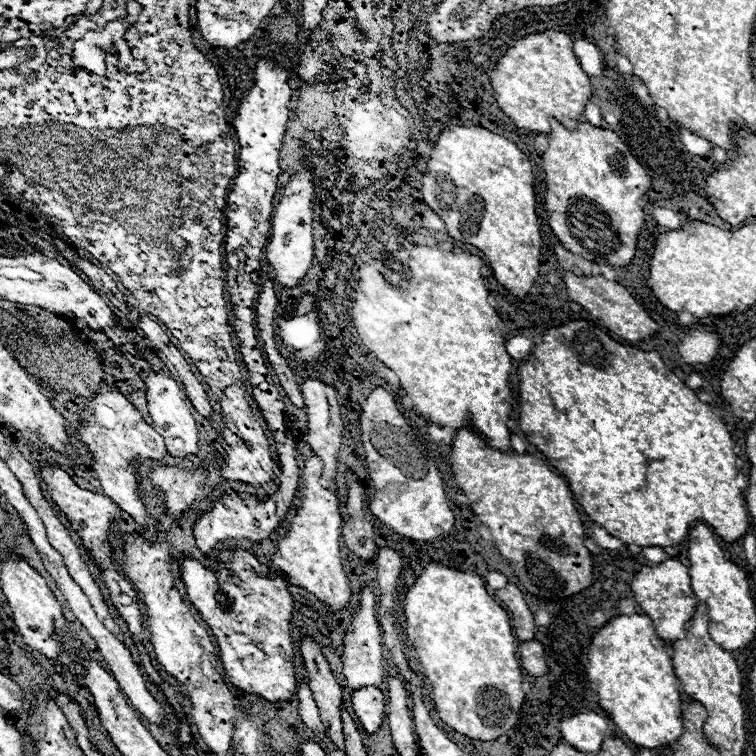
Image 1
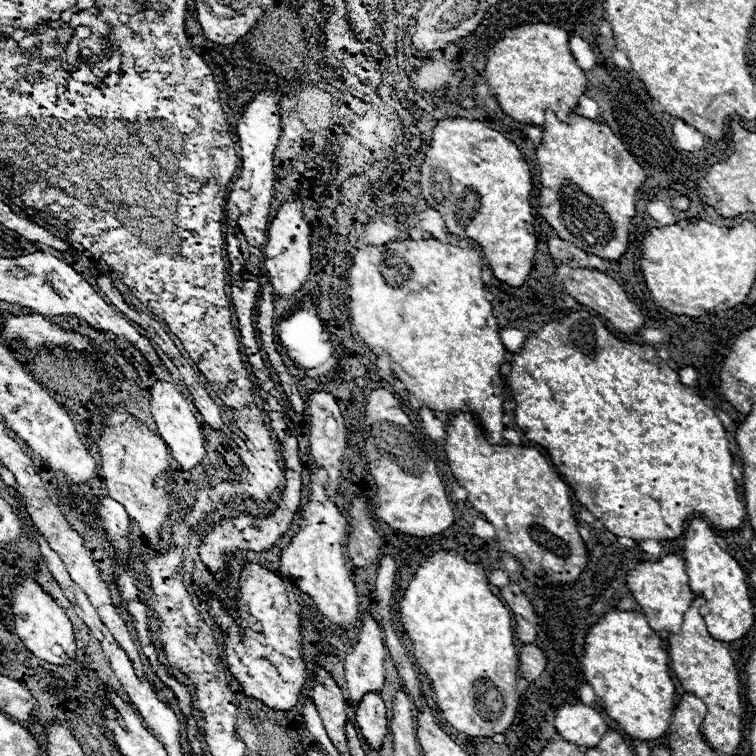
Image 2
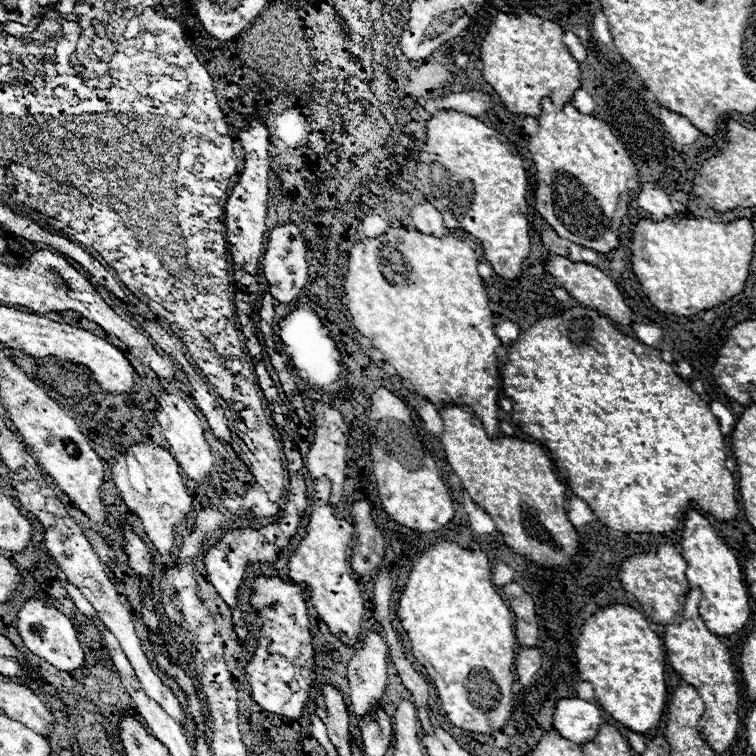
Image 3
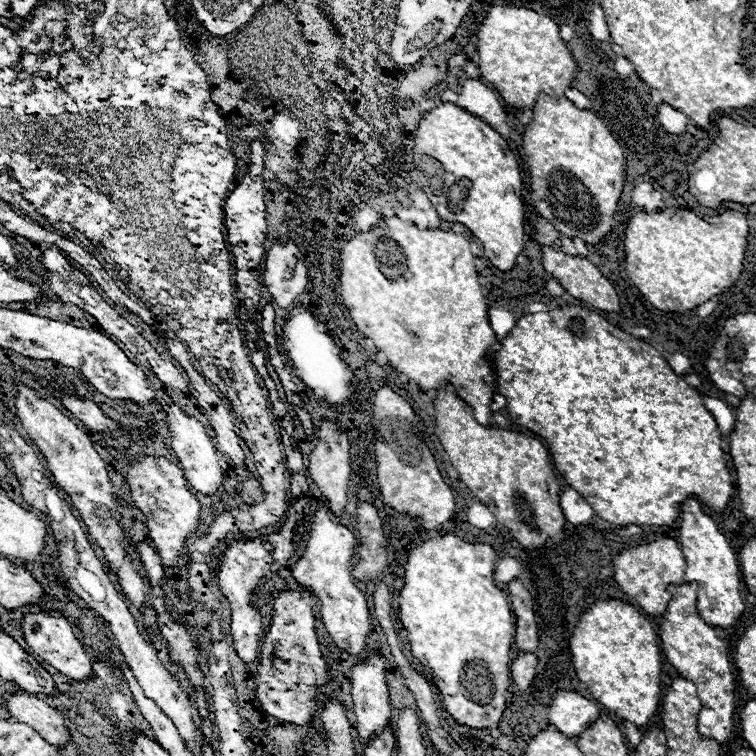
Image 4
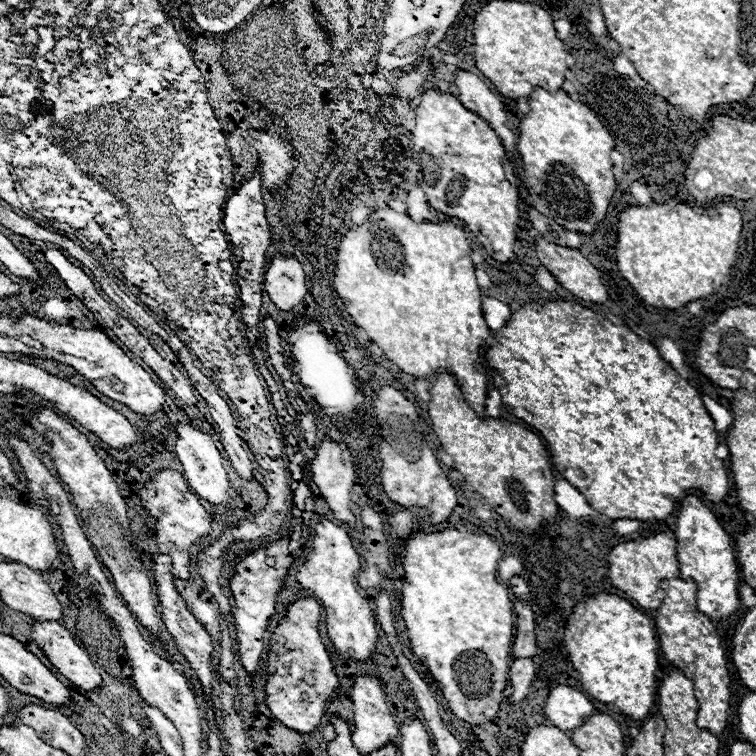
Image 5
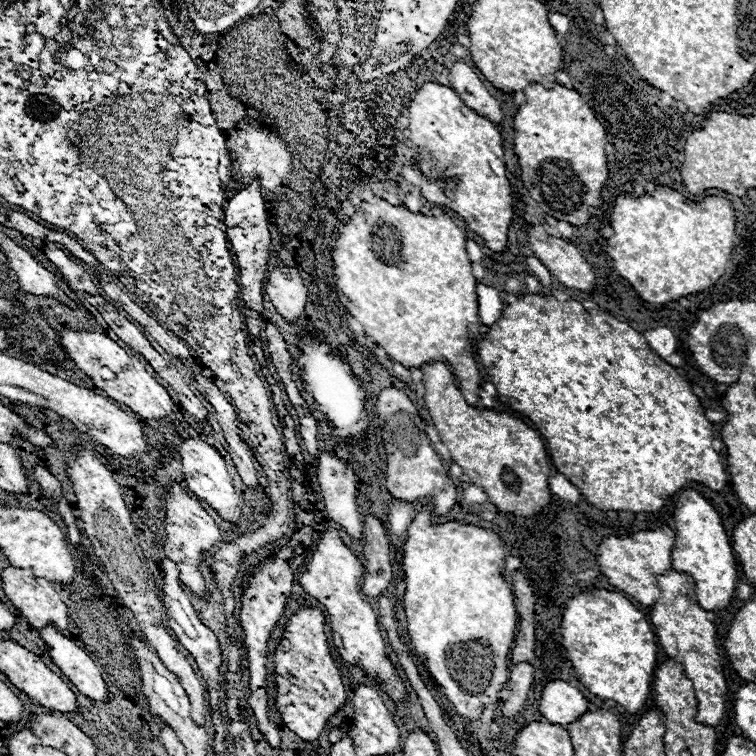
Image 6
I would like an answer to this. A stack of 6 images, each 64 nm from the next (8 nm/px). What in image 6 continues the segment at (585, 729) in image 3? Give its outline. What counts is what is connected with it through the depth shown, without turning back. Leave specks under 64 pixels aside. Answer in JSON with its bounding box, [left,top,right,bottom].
[540,680,590,726]

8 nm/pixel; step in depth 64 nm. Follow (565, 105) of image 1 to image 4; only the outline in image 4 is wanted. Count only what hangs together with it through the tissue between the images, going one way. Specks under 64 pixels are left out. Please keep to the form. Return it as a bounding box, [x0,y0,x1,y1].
[478,6,576,110]

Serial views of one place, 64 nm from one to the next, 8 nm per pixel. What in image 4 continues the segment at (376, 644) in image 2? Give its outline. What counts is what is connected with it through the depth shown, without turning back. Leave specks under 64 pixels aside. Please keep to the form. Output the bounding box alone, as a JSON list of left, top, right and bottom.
[350,652,390,744]

